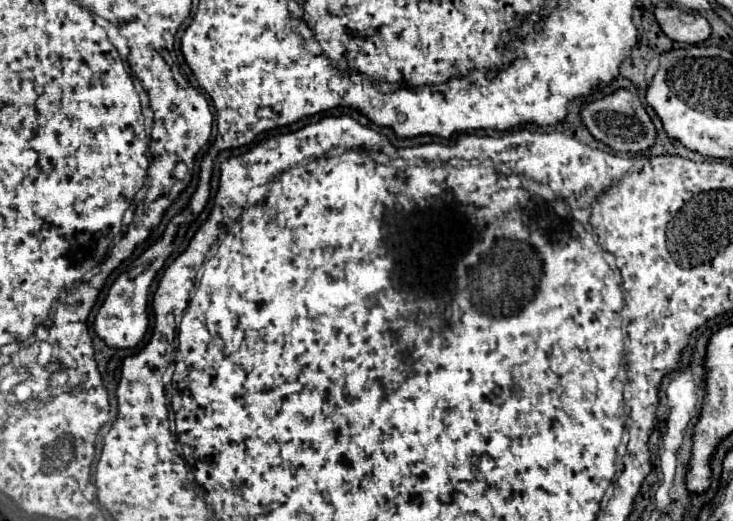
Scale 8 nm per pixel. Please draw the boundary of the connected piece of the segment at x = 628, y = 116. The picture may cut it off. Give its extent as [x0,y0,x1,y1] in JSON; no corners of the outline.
[581,89,657,153]

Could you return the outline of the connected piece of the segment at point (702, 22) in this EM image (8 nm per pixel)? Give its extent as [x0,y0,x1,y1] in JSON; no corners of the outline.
[655,7,711,43]

